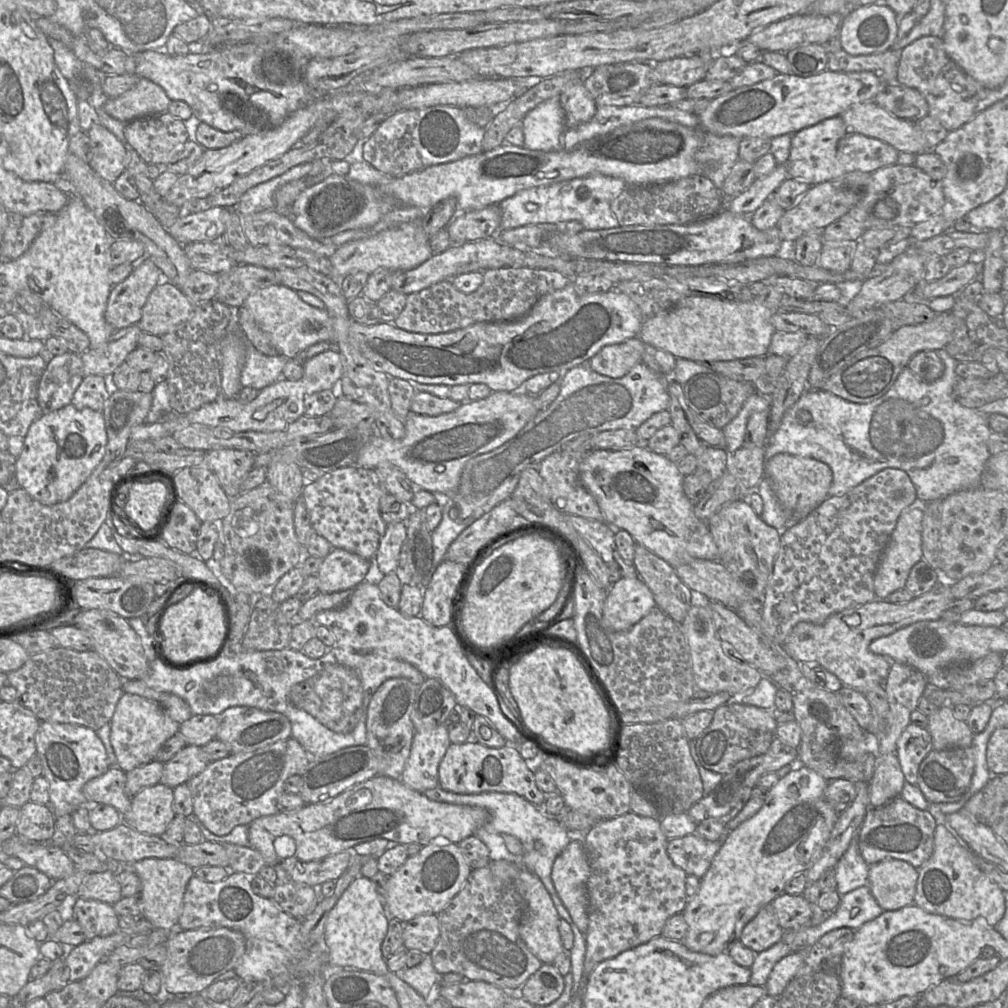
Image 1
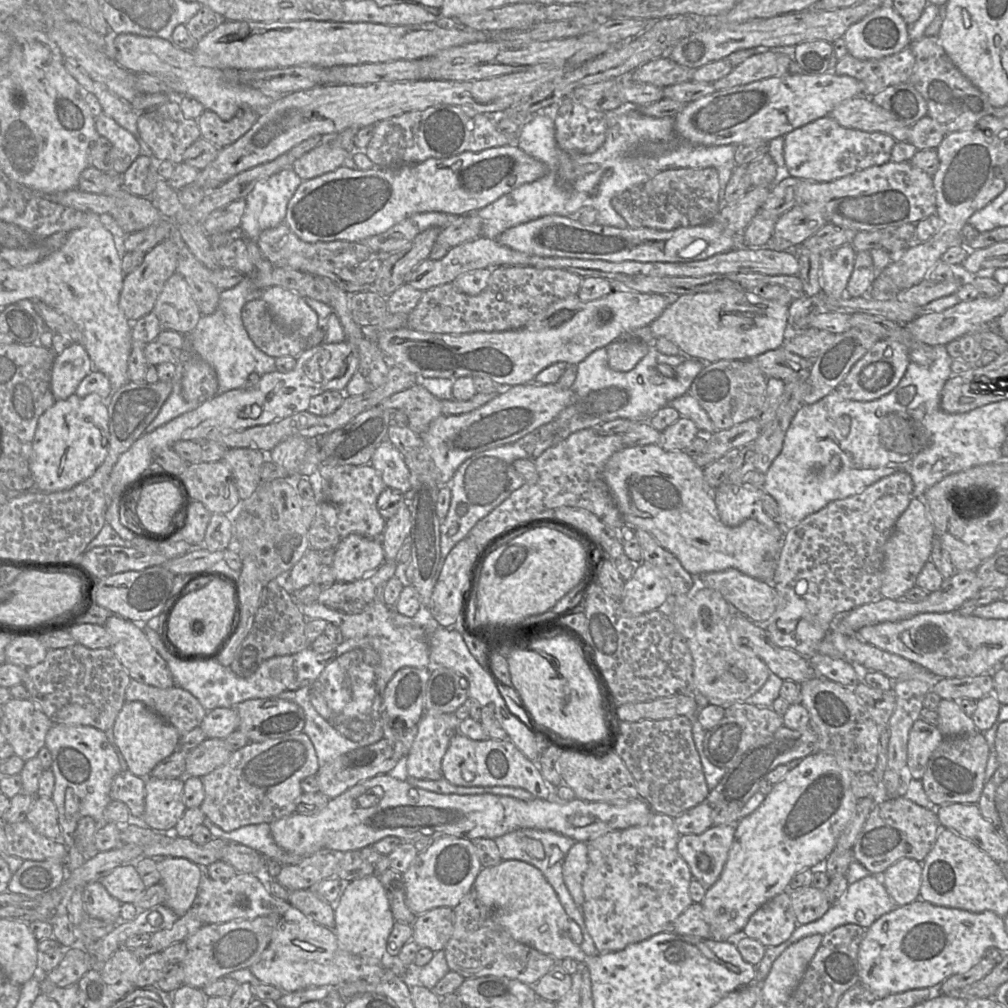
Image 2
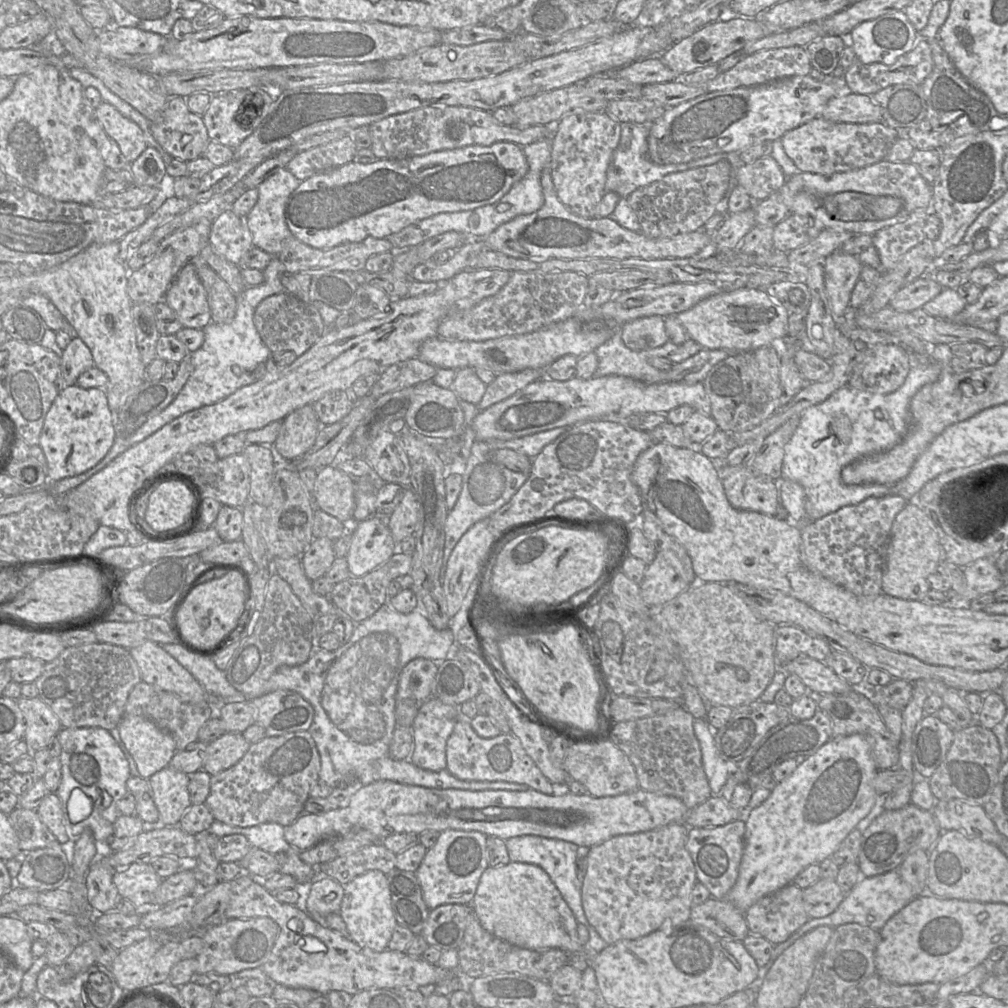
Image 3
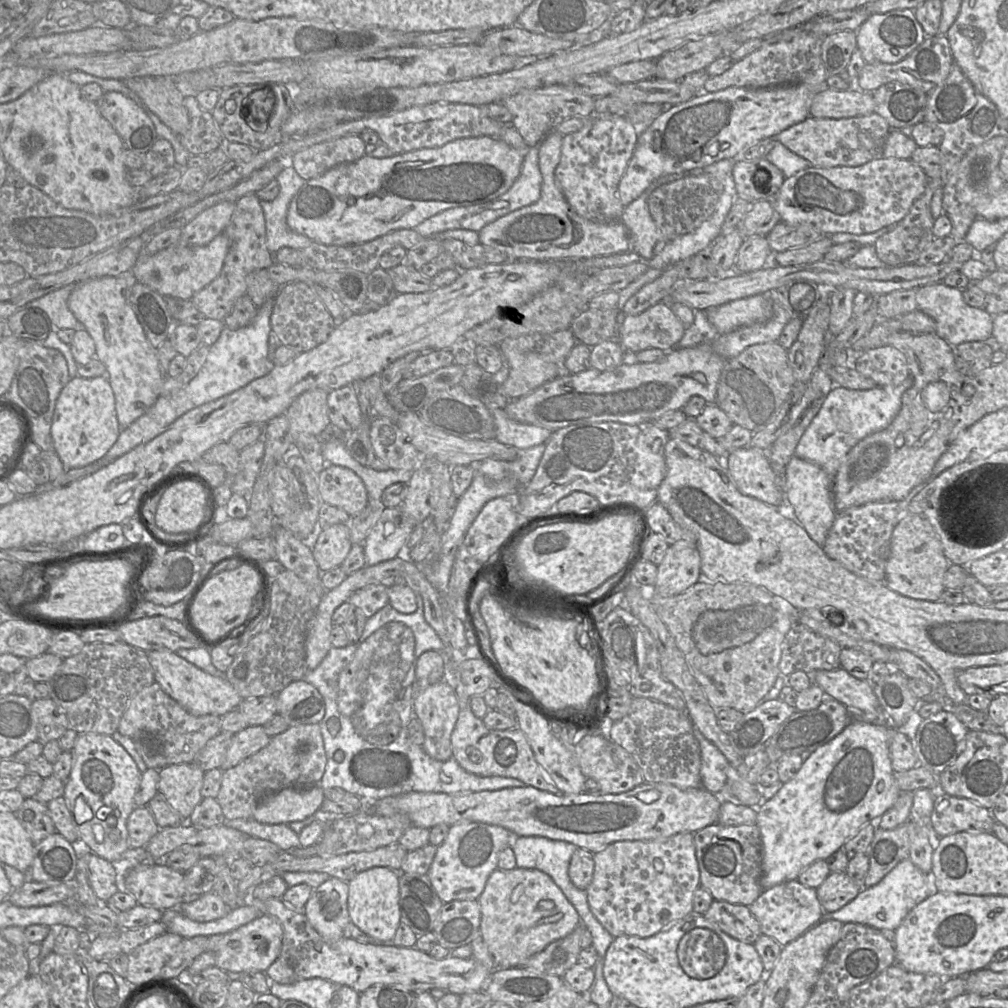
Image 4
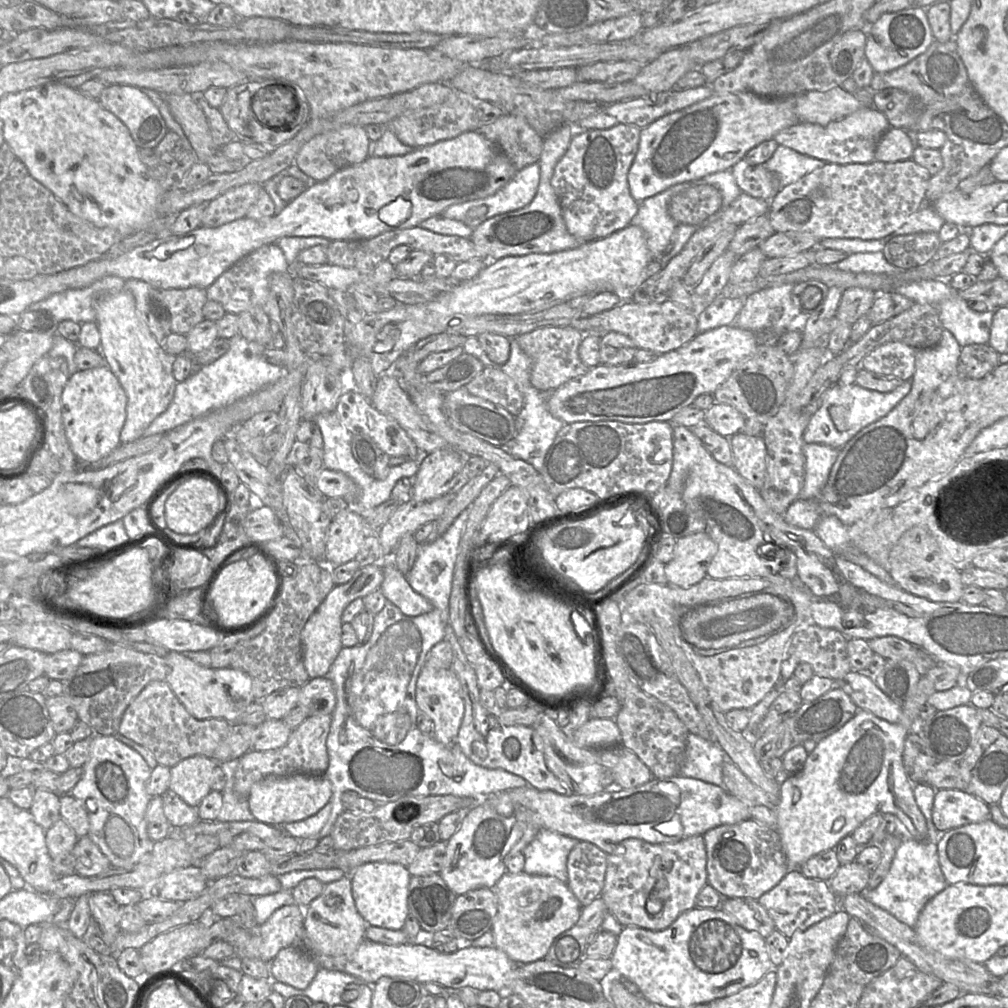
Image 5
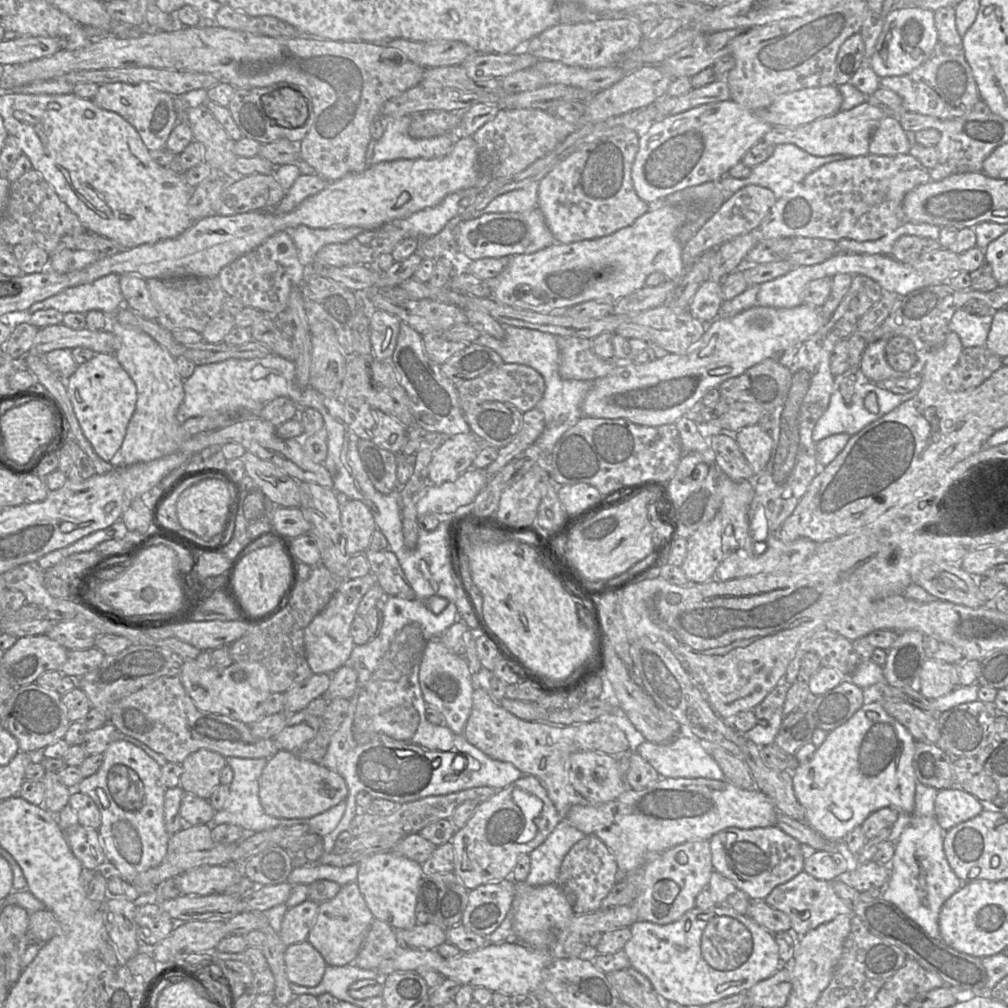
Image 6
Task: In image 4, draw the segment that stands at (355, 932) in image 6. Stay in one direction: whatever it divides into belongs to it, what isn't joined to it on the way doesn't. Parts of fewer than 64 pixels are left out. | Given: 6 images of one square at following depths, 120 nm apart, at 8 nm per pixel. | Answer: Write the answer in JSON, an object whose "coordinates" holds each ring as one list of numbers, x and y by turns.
{"coordinates":[[330,877,313,889,303,912,312,927,326,942,344,937,344,929,351,922,348,912,348,883]]}

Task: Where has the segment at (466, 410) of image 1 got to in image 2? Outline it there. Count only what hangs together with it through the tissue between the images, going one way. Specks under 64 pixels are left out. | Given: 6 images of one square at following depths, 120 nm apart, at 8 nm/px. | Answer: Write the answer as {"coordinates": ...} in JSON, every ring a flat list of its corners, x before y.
{"coordinates":[[530,382,512,386,485,405,460,415,440,415,421,434,437,470,440,485,450,484,459,466,480,452,513,443,553,420,572,402,571,388]]}

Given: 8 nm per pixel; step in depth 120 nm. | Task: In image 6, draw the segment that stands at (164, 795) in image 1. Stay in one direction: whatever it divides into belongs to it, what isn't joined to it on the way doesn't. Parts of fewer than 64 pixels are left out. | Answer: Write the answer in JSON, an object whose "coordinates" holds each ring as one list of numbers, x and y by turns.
{"coordinates":[[199,749,190,754,181,766,179,787,186,793,208,800,220,785,220,772,226,766,226,758,211,750]]}

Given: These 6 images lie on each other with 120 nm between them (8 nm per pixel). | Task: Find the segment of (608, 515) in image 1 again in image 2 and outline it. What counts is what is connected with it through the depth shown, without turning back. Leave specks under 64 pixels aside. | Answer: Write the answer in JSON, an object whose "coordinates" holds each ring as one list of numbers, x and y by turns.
{"coordinates":[[659,444,625,446,608,459,603,477,624,524,634,530,649,532,662,547,673,553,693,576,736,569,754,579,772,583,782,551,785,530,782,527,767,528,754,519,747,519,735,527,723,524,716,507,714,489,706,483,703,468,683,450,666,451]]}

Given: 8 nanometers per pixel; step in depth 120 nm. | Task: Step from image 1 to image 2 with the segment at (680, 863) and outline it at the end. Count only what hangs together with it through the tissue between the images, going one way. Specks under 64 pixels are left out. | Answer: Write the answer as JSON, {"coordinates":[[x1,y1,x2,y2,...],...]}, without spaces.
{"coordinates":[[714,825,701,834,681,835,677,850,688,864,692,876,707,890,720,877,734,839,736,825]]}

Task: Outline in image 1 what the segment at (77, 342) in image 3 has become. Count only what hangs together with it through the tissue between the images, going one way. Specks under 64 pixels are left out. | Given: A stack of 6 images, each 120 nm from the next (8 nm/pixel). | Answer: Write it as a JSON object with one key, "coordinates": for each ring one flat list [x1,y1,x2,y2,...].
{"coordinates":[[70,351,50,358,38,384,37,400,43,414,59,410,71,404,72,397,85,378,81,354]]}

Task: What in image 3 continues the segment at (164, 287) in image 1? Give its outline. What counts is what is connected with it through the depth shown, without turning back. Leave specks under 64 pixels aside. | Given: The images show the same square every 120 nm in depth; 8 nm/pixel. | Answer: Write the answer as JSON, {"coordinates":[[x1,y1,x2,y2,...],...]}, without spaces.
{"coordinates":[[193,263,179,271,162,301,175,312,183,328,203,329,212,322,206,290]]}

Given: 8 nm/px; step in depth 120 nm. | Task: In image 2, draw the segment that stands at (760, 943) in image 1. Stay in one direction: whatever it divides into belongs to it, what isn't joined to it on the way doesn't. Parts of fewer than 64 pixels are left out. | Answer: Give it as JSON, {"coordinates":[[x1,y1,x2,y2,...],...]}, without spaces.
{"coordinates":[[789,889,773,897,749,918,742,934,758,940,765,947,785,942,798,926]]}

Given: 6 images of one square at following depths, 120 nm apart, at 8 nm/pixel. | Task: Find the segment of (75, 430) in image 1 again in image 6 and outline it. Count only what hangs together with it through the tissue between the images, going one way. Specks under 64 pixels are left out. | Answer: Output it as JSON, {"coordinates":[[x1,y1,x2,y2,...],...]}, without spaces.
{"coordinates":[[111,353,95,354,89,361,78,365,65,381,68,397,84,436,99,457,108,462,116,462,136,408,137,388,134,381,115,354]]}

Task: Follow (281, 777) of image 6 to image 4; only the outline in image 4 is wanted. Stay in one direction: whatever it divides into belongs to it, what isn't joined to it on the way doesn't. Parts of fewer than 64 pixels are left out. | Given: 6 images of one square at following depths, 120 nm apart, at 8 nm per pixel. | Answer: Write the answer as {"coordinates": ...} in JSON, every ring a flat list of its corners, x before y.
{"coordinates":[[320,785,304,789,286,788,262,799,252,819,262,824,302,821,314,815,324,799,324,789]]}

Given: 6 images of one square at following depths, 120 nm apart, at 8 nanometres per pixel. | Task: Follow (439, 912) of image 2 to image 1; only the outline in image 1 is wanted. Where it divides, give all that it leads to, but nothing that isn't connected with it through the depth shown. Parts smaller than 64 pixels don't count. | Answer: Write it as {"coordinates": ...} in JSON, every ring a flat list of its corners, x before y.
{"coordinates":[[420,915,403,923,404,949,430,954,440,935,437,915]]}

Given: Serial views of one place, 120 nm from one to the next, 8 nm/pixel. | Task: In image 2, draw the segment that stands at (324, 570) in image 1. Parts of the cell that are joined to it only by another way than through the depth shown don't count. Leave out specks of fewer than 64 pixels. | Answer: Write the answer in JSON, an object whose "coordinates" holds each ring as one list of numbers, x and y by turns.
{"coordinates":[[350,534,335,548,331,568,336,582,352,582,374,572,384,561,380,538]]}

